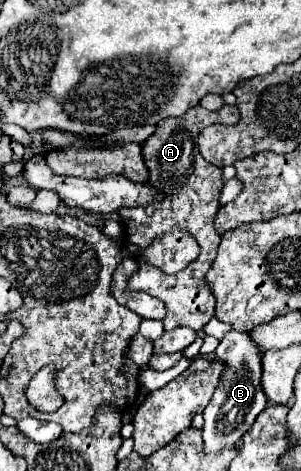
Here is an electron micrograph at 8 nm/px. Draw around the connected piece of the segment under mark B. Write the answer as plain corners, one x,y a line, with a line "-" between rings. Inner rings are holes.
228,332
218,348
216,358
224,364
224,372
220,376
220,384
204,410
204,446
208,454
218,454
218,450
236,446
236,442
246,434
246,430
254,424
256,416
266,408
268,400
262,390
262,354
258,346
252,342
250,334
244,332

